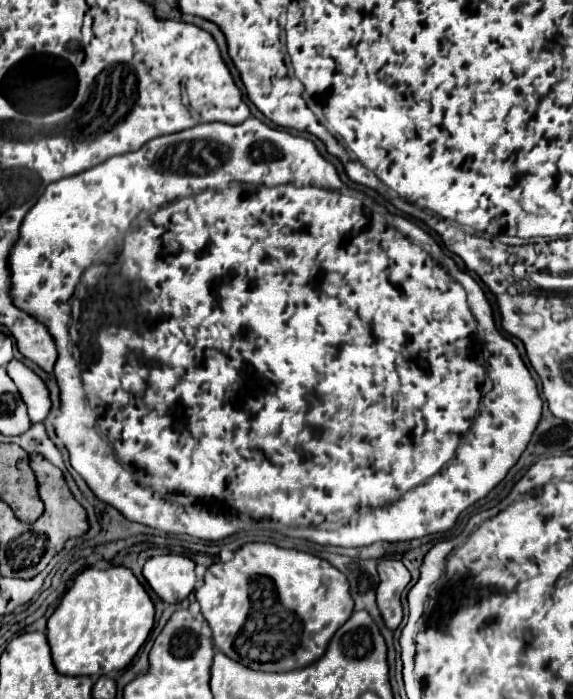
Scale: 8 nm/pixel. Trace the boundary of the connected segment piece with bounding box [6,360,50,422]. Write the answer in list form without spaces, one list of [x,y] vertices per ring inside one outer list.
[[[12,360],[6,366],[8,376],[12,378],[12,382],[16,384],[26,408],[28,408],[28,416],[32,422],[42,422],[50,410],[50,394],[46,384],[22,362]]]

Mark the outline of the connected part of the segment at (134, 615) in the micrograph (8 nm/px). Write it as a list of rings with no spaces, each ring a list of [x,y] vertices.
[[[126,566],[106,570],[82,570],[74,586],[62,596],[62,602],[48,618],[48,642],[54,666],[68,676],[104,676],[112,670],[124,670],[154,626],[154,602],[146,588]]]

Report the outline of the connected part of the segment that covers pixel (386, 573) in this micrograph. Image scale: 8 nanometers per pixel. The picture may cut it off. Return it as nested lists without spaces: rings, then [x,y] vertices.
[[[384,558],[378,564],[380,584],[376,590],[378,608],[382,612],[382,618],[390,630],[396,630],[402,622],[402,592],[410,582],[410,572],[400,560]]]

